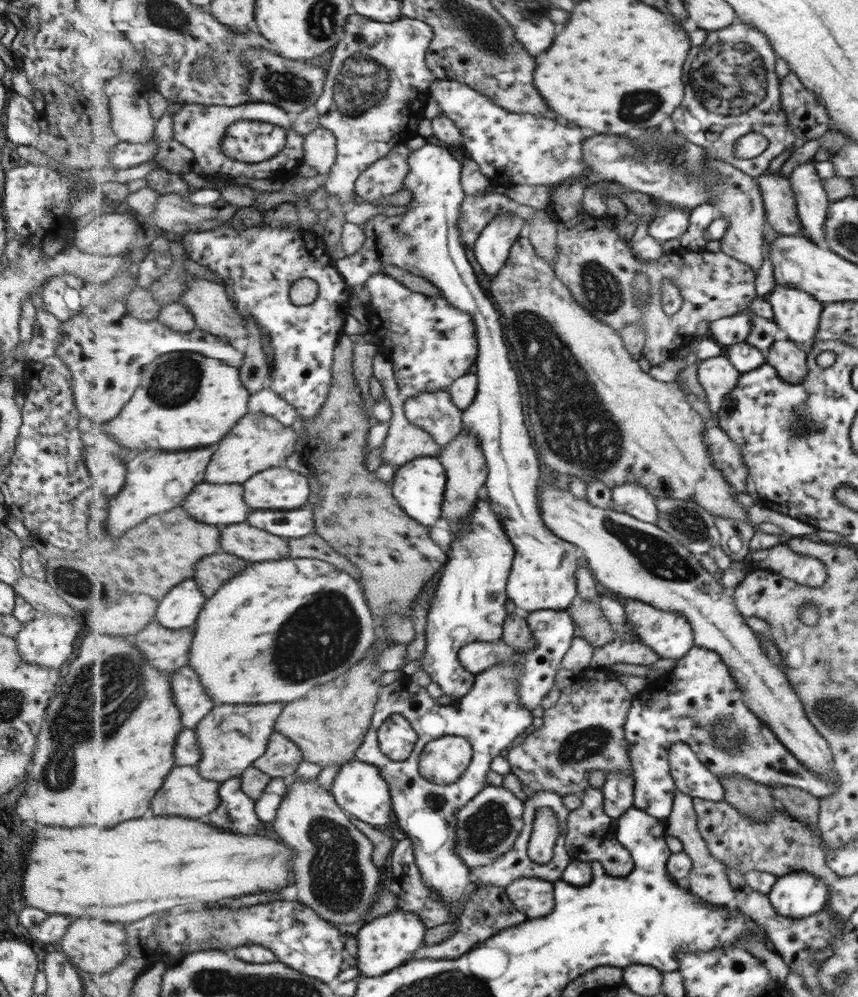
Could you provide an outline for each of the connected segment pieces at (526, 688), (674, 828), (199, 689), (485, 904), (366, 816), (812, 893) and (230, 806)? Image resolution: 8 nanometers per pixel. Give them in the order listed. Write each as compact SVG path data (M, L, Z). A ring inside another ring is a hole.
M536 610L526 613L528 625L532 630L535 649L528 651L521 662L523 674L521 674L520 702L529 710L535 710L541 706L543 698L549 694L549 690L555 686L555 676L563 667L563 660L569 652L575 638L576 621L569 610Z
M676 789L672 798L675 804L672 808L673 814L668 817L669 834L682 840L684 851L689 854L693 861L692 872L685 881L687 887L708 903L720 907L732 906L736 900L736 889L730 881L726 864L712 855L708 842L701 834L698 826L698 814L694 807L694 798L691 798L685 792L680 792L678 789Z
M187 666L179 672L169 672L171 676L174 697L177 706L182 712L182 720L185 728L198 728L199 723L217 706L213 697L205 692L205 688L199 682L199 674L193 668Z
M488 884L475 889L472 893L471 899L460 916L459 930L451 938L436 945L424 945L413 954L412 958L457 959L502 930L527 922L529 919L529 915L521 912L508 897L505 888Z
M355 758L340 768L332 783L332 793L336 802L344 810L359 820L375 827L386 828L388 824L397 823L392 802L392 789L387 779L381 774L380 767Z
M803 871L776 877L766 894L774 911L785 918L800 919L819 913L827 900L827 885Z
M242 777L227 780L221 785L221 803L211 814L211 824L217 828L241 832L241 834L263 834L256 802L250 798L242 786Z

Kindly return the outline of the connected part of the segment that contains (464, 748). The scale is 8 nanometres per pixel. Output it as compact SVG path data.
M447 735L431 741L420 758L420 773L437 784L455 782L471 764L472 748L465 737Z

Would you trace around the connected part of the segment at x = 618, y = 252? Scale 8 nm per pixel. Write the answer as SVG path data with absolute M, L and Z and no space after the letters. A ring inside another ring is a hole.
M583 176L576 181L551 187L552 204L548 212L559 227L559 254L553 267L556 275L572 290L577 302L589 310L594 318L618 330L629 325L644 326L643 356L650 367L663 364L693 343L699 322L710 324L743 313L758 298L756 272L745 262L723 251L683 250L664 254L657 260L638 259L631 250L630 242L619 238L615 232L616 220L608 215L590 215L584 209L584 196L589 186L590 179ZM638 272L644 272L652 280L652 298L644 302L645 306L636 305L633 281ZM666 280L672 280L684 298L680 312L674 316L664 311L662 293Z

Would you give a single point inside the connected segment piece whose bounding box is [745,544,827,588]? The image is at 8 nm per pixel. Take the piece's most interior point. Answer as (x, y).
(809, 572)

